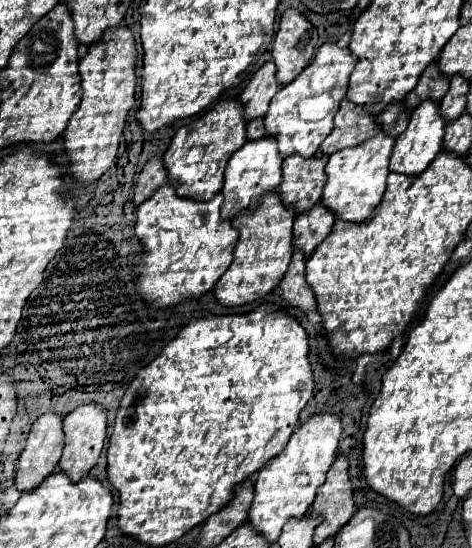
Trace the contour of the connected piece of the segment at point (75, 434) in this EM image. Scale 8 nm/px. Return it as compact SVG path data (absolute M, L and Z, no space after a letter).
M86 403L76 407L72 413L64 417L64 453L60 457L58 467L72 479L78 481L78 477L84 477L96 463L104 449L106 439L106 409L100 403Z

